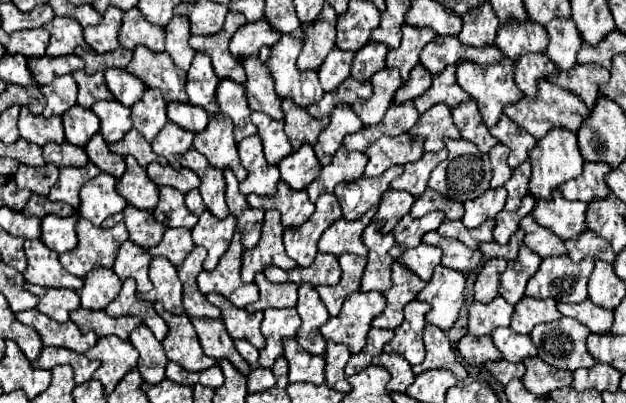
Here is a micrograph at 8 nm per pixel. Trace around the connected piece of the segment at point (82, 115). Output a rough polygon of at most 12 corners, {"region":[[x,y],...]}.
{"region":[[72,106],[62,114],[66,140],[76,146],[98,132],[92,110]]}

